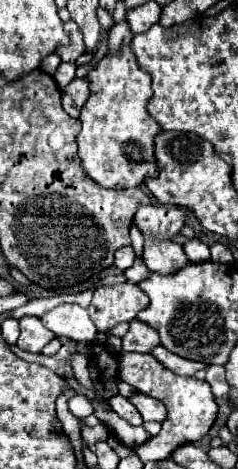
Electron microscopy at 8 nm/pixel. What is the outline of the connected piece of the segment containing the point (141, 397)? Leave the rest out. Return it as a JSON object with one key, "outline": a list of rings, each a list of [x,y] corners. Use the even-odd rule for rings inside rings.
{"outline":[[[133,392],[131,404],[139,410],[143,420],[159,420],[159,422],[165,420],[165,414],[167,414],[165,406],[159,400],[155,400],[151,396],[145,396],[143,392]]]}

